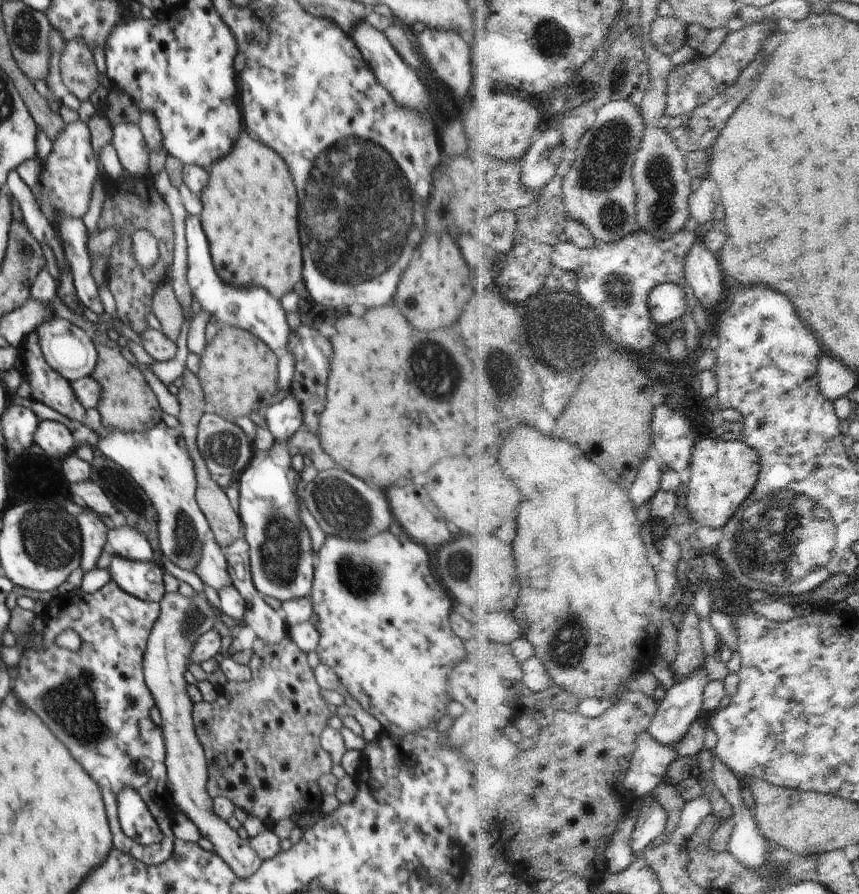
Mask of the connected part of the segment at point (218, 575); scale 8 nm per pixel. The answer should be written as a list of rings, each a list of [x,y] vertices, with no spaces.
[[[214,539],[202,544],[199,560],[193,572],[202,582],[217,591],[233,586],[227,574],[227,563],[222,548]]]

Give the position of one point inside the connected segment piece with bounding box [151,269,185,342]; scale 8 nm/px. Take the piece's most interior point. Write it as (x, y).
(165, 307)

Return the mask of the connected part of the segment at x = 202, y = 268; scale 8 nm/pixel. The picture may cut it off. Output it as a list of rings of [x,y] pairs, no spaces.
[[[188,215],[186,218],[186,244],[188,245],[186,280],[190,285],[193,299],[198,301],[202,309],[210,312],[218,323],[222,322],[223,325],[250,332],[262,340],[262,343],[265,343],[275,354],[286,353],[291,329],[280,300],[257,285],[240,288],[220,279],[212,261],[209,243],[204,235],[199,216]]]

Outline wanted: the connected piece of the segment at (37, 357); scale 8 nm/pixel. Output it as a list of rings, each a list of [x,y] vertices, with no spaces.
[[[35,332],[26,338],[19,351],[23,377],[32,388],[31,399],[83,424],[86,410],[76,399],[70,383],[46,363]]]

